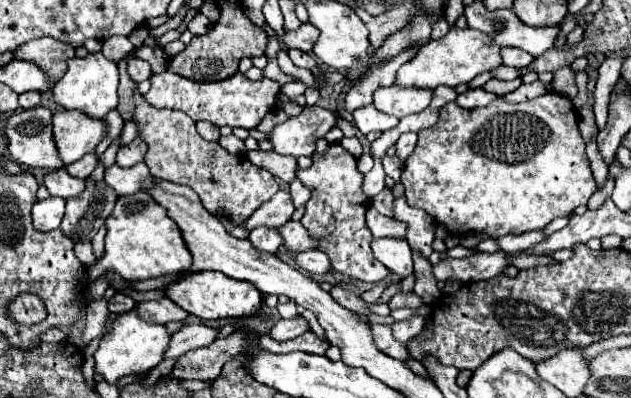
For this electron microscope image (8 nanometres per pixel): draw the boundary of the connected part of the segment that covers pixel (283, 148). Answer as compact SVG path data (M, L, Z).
M307 106L299 116L277 124L267 134L267 140L277 154L293 158L311 156L315 152L315 140L323 138L337 124L337 118L339 116L327 108Z

